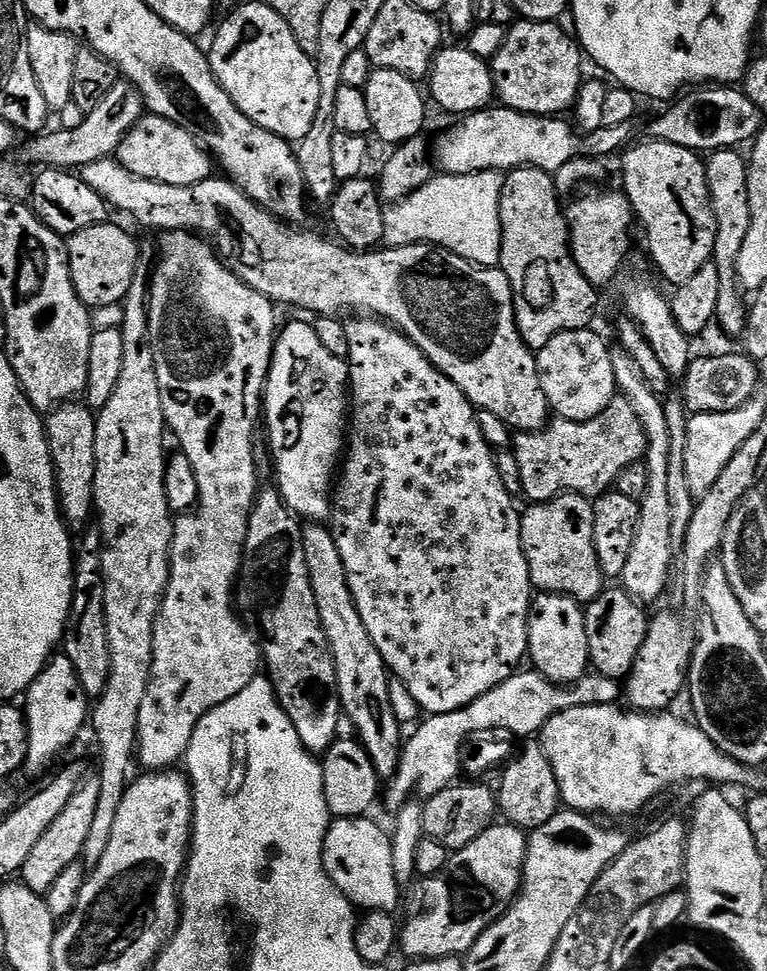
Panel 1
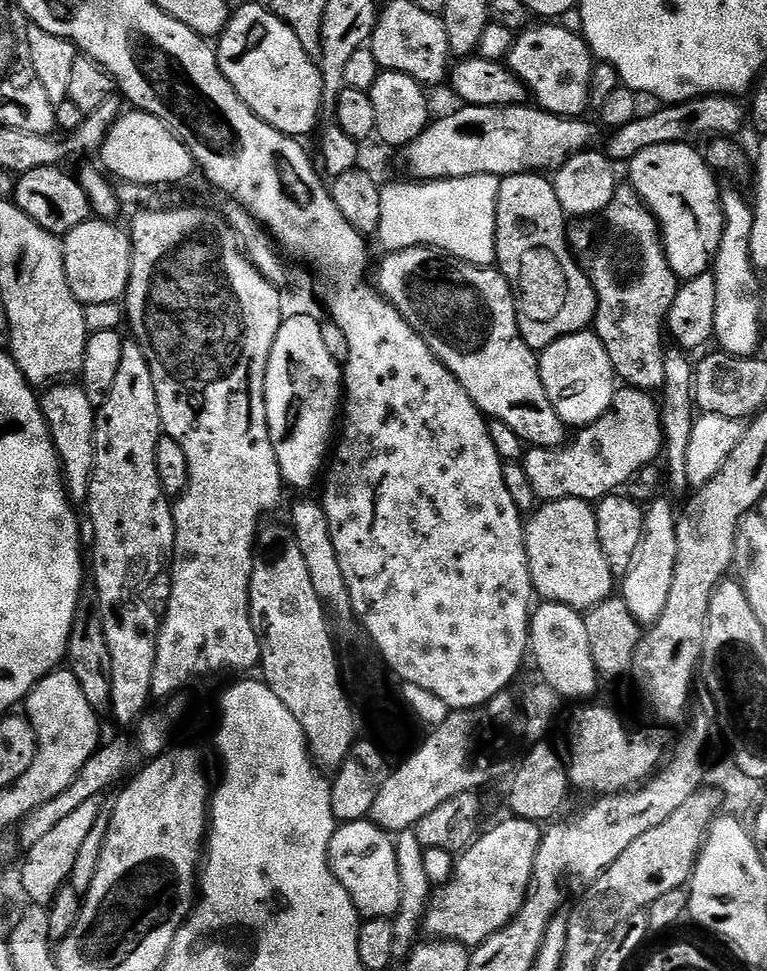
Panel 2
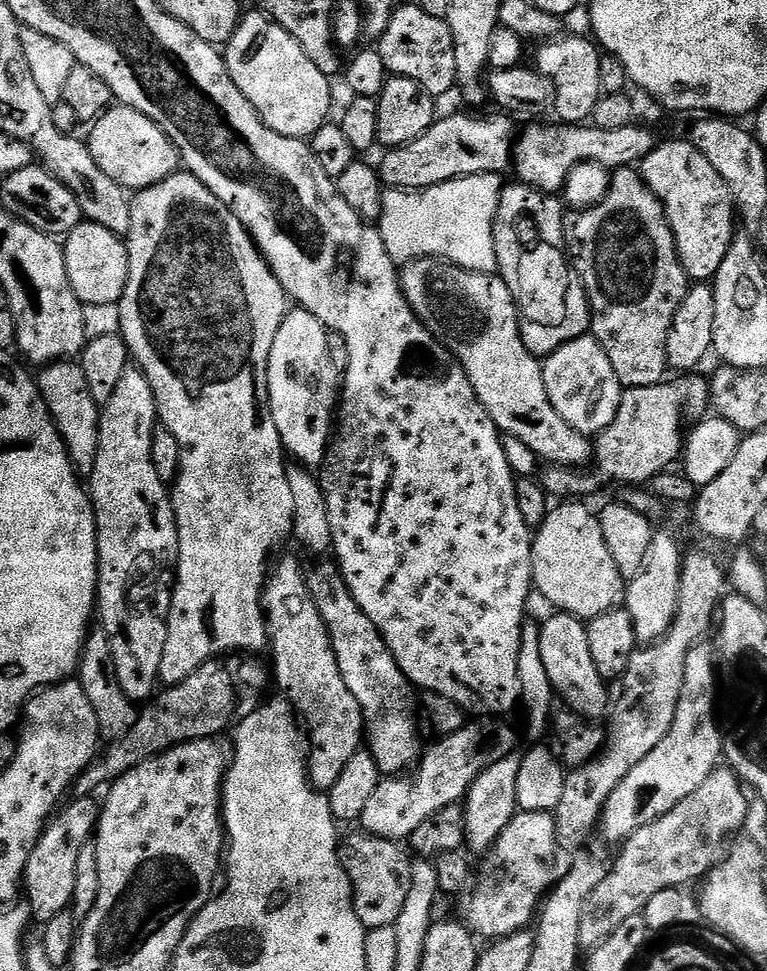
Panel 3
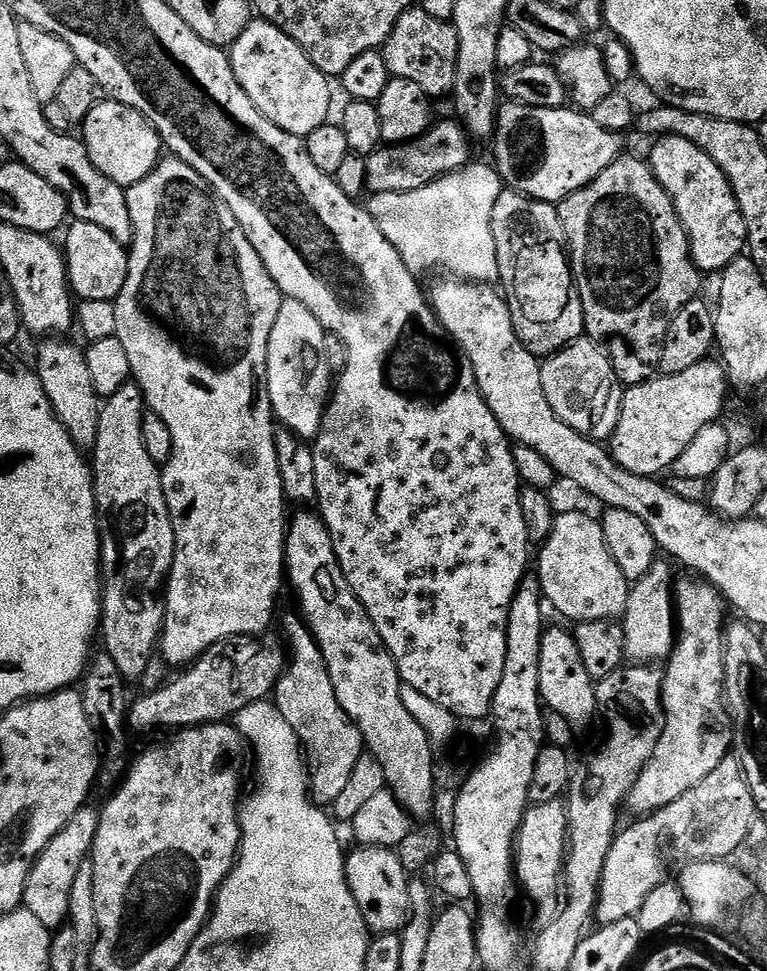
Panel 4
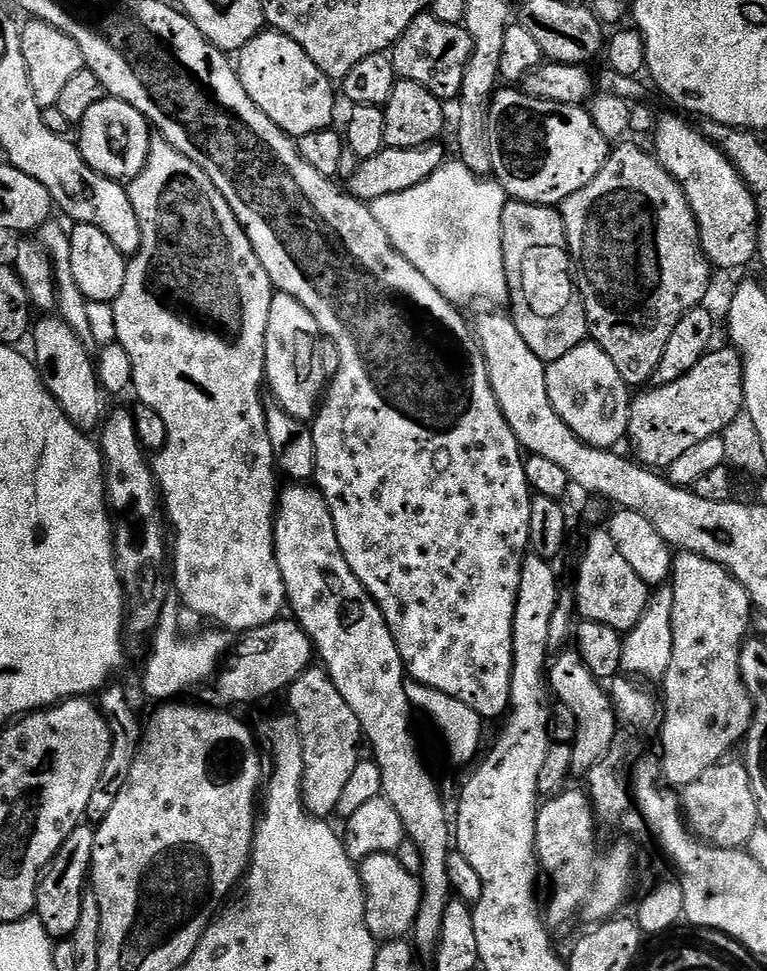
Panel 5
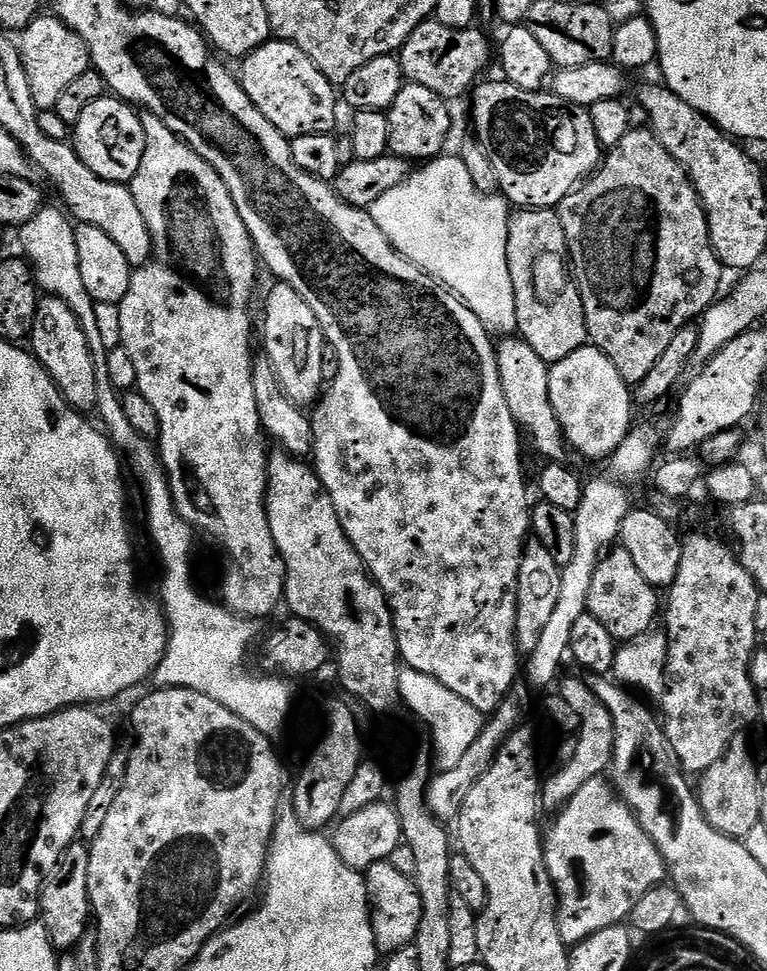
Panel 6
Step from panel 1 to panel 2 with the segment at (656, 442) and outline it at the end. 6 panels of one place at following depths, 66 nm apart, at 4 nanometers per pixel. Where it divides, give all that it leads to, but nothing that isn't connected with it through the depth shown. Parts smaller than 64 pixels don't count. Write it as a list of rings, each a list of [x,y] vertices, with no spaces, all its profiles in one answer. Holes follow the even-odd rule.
[[[656,498],[647,505],[644,513],[644,537],[634,554],[630,570],[622,578],[622,598],[630,606],[630,614],[642,626],[650,626],[666,610],[666,598],[670,598],[670,582],[674,582],[674,558],[678,558],[676,537],[677,509],[672,509],[671,499]]]

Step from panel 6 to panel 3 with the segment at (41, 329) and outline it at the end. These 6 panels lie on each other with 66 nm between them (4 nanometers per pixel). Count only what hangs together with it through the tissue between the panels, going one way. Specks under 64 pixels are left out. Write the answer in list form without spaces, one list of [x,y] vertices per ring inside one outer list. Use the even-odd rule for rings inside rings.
[[[58,360],[54,364],[41,367],[39,372],[40,393],[66,446],[68,456],[76,468],[76,475],[81,478],[91,477],[94,462],[98,458],[98,434],[102,408],[94,402],[94,398],[90,398],[90,386],[86,383],[86,374],[82,374],[79,363],[72,360]]]

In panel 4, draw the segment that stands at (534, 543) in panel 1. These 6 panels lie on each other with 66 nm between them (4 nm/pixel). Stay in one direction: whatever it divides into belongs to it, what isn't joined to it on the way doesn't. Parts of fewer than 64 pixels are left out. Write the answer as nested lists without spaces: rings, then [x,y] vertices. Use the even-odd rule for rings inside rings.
[[[560,512],[556,517],[554,526],[550,530],[550,538],[547,542],[539,545],[540,552],[540,590],[543,599],[556,612],[561,612],[566,619],[572,620],[576,624],[582,622],[594,622],[595,620],[616,620],[623,617],[628,606],[628,593],[630,582],[626,574],[614,562],[610,550],[606,546],[606,534],[604,525],[599,519],[587,516],[584,512]]]

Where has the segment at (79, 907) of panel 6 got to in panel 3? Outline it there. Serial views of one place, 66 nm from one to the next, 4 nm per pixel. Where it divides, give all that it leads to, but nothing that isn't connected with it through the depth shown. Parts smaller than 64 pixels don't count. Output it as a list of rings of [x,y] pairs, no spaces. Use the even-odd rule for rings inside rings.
[[[76,798],[73,801],[69,808],[61,807],[51,817],[26,862],[22,892],[23,895],[28,895],[26,903],[29,913],[35,919],[37,916],[40,922],[47,922],[55,915],[71,909],[78,850],[82,850],[82,846],[86,846],[93,839],[96,825],[100,823],[101,805],[97,801],[95,804],[95,799]]]

